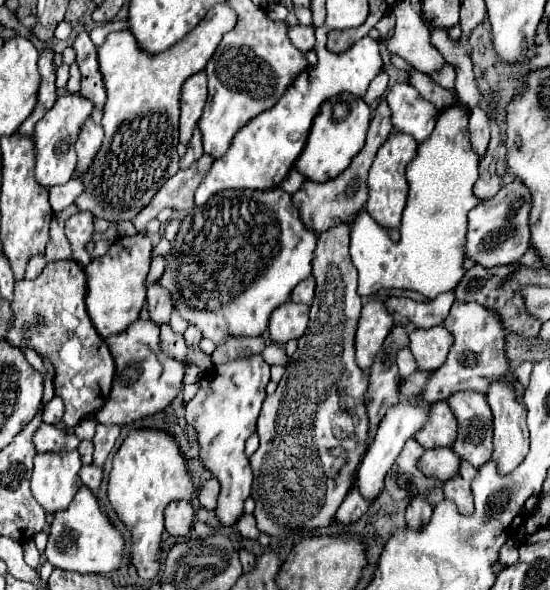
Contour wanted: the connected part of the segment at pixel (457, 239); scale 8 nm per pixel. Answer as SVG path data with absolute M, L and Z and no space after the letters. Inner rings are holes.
M450 106L440 112L438 122L430 138L418 144L414 160L406 166L406 178L410 184L410 196L400 222L400 242L394 244L388 230L378 226L374 218L362 208L354 222L350 224L350 256L358 270L358 294L372 296L378 290L414 290L434 300L438 294L454 290L464 276L464 238L466 238L466 214L478 204L478 198L472 192L474 182L478 180L478 156L470 148L468 140L468 108Z

